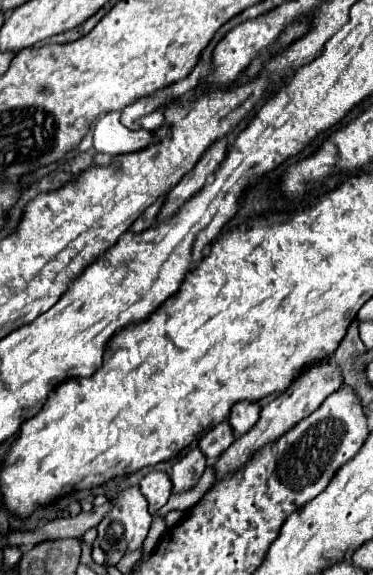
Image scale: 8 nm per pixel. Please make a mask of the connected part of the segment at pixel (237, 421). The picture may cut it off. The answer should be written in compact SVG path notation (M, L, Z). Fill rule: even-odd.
M239 402L237 406L233 406L231 414L229 414L229 424L237 434L245 434L245 430L251 430L251 426L255 426L257 418L259 418L259 404L255 402Z

